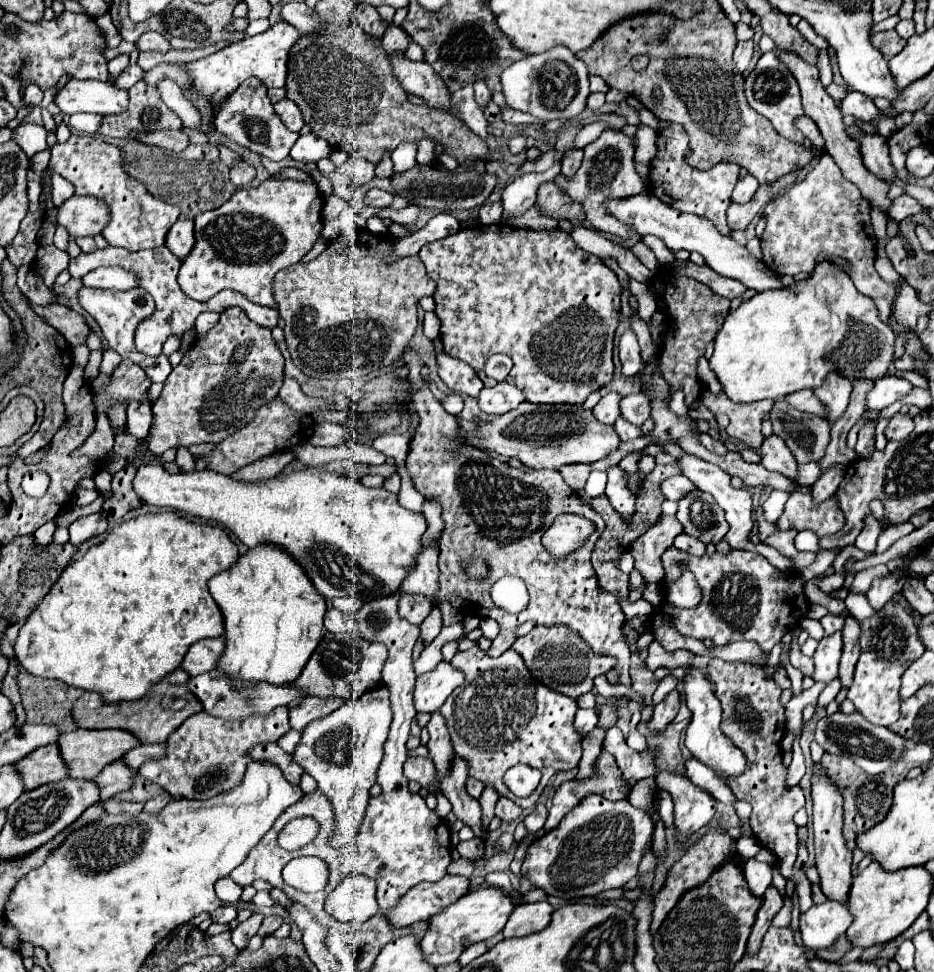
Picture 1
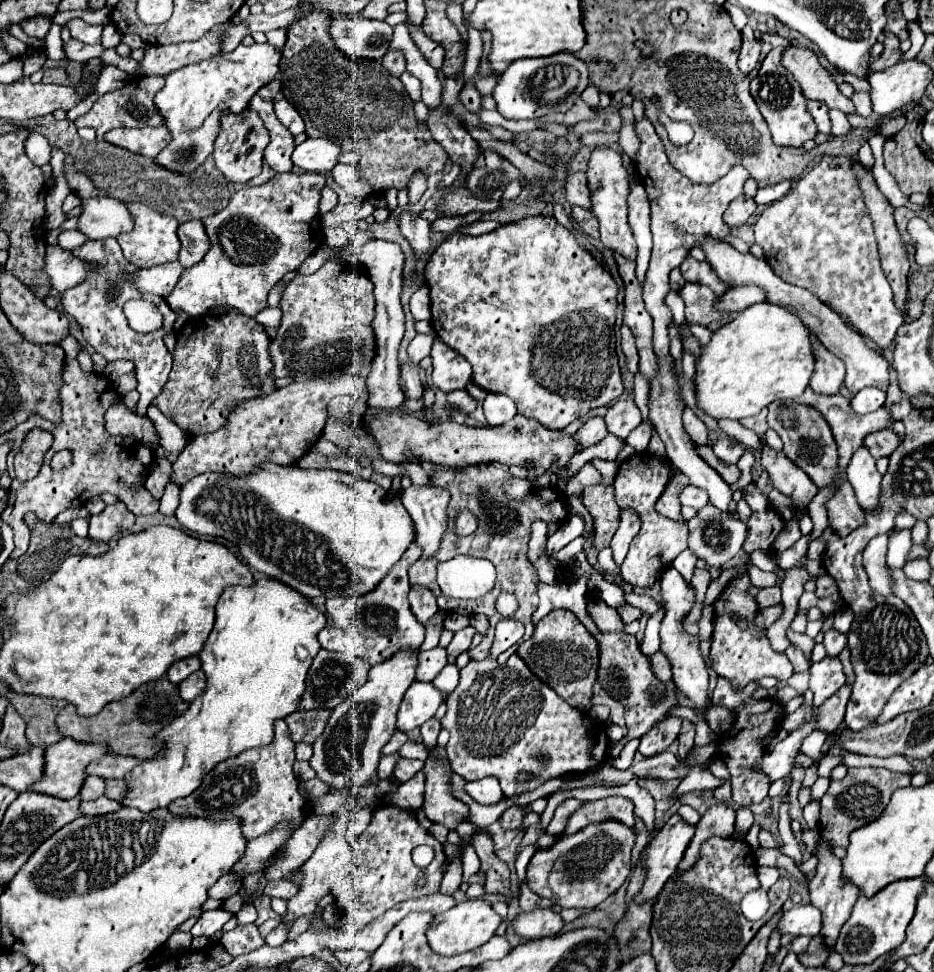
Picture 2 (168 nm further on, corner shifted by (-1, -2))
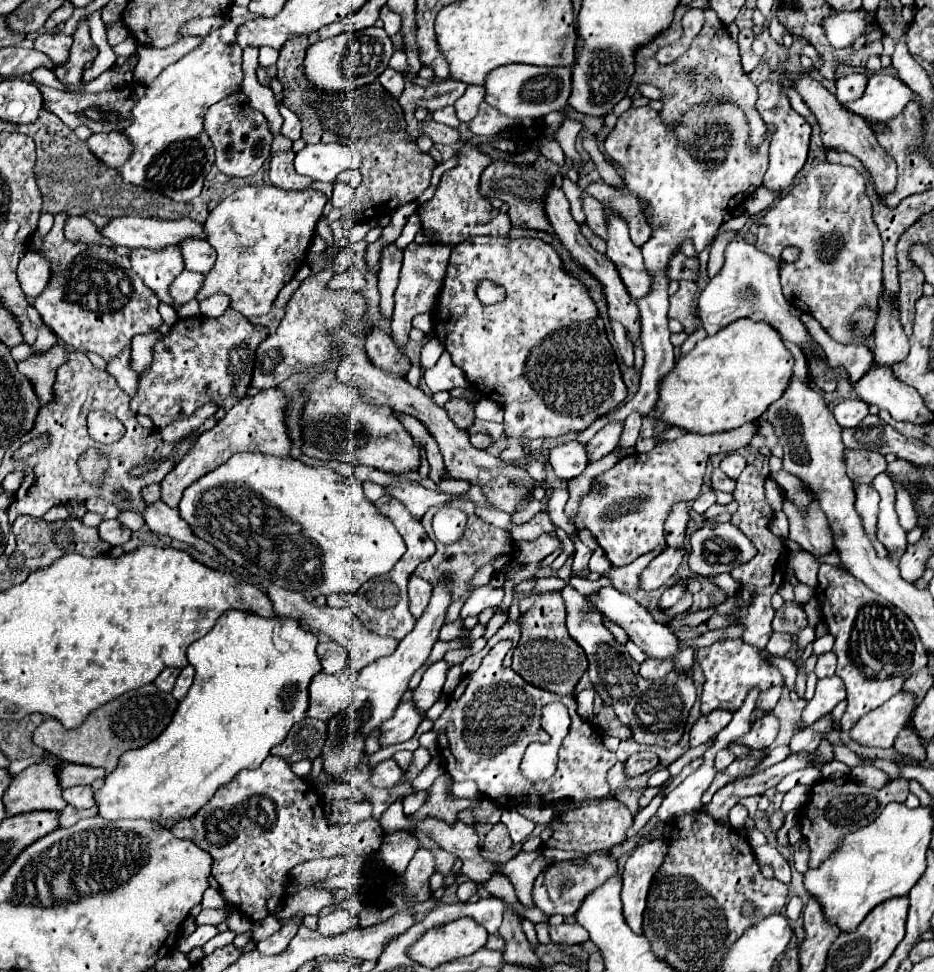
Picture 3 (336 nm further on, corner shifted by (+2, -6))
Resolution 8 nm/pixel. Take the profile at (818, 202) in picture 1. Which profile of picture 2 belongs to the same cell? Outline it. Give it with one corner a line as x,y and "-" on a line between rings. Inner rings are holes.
822,156
822,160
810,172
806,172
784,198
772,202
760,214
754,226
754,234
756,234
756,244
764,248
766,262
784,282
802,286
812,294
816,294
836,312
848,316
848,320
862,334
870,336
878,346
886,348
894,340
898,326
904,322
904,316
896,308
892,288
880,268
880,256
876,248
872,220
868,216
868,208
858,188
856,176
850,168
850,158

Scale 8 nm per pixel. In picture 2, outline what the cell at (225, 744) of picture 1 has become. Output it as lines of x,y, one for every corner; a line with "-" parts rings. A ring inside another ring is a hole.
276,720
274,724
274,738
272,744
264,748
252,748
240,752
240,756
232,756
222,760
208,776
204,776
200,788
192,792
188,798
174,800
168,810
180,816
202,816
212,820
224,818
242,818
244,836
256,838
272,830
280,820
292,822
296,828
306,818
306,800
298,792
298,780
292,772
294,764
294,744
288,736
288,728
284,720

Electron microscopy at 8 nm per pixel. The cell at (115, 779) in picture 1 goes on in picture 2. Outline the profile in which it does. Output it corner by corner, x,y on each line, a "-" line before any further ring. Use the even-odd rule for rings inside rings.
88,776
84,780
84,786
80,790
80,798
82,800
96,800
104,794
104,788
106,788
106,780
100,778
100,776

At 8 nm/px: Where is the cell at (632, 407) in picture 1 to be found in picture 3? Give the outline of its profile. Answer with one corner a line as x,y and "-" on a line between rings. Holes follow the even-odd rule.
607,424
603,430
599,430
587,444
587,456
589,456
589,462
595,462
595,460
601,460
603,456
611,454
617,444
619,444
619,438
621,438
621,430
623,430
623,424

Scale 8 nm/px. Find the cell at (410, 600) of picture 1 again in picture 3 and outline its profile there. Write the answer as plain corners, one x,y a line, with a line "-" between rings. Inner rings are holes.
411,576
411,580
409,580
409,610
415,618
421,616
423,610
427,608
429,598
431,598
431,588
433,586
427,580

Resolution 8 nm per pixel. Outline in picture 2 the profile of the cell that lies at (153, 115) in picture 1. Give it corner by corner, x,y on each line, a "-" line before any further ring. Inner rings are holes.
150,76
150,78
132,78
124,88
114,90
104,94
102,98
98,98
94,102
94,106
90,108
90,112
86,112
84,116
80,116
74,124
78,128
82,126
90,126
96,130
96,140
102,140
104,134
108,130
114,128
144,128
144,126
164,126
164,118
160,116
160,112
156,112
156,104
152,100
152,96
164,86
164,78
162,76

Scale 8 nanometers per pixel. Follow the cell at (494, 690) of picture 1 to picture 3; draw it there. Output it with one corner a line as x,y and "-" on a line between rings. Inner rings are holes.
499,642
479,666
477,672
465,676
449,698
445,712
435,720
433,730
439,734
439,750
445,768
455,782
473,780
481,794
503,808
515,808
523,802
549,804
559,800
603,800
611,790
605,782
607,770
617,762
613,752
603,746
603,738
593,726
579,718
573,696
557,696
547,690
527,686
511,668
501,668
511,642
-
549,702
563,702
569,708
571,728
565,736
557,772
545,782
529,782
521,774
521,758
531,742
549,742
549,734
539,726
541,708

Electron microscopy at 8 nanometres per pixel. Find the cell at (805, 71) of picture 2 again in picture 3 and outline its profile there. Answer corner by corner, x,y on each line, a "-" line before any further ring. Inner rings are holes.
807,74
797,78
797,88
795,90
801,94
801,98
809,106
809,110
815,114
815,118
821,126
821,140
823,140
825,148
827,150
843,150
843,152
849,152
855,158
859,158
861,164
865,166
865,170
869,172
869,178
873,182
873,188
875,188
877,196
883,200
887,194
891,194
895,190
895,184
897,184
895,162
885,150
881,150
881,146
875,138
875,132
865,124
865,120
861,116
851,114
845,108
841,108
841,102
829,90
825,90
819,82
811,80

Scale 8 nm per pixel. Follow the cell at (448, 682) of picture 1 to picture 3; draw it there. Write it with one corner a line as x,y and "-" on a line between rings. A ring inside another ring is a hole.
405,702
399,704
393,712
393,716
387,720
387,724
381,724
381,736
379,736
379,744
381,746
391,746
397,742
405,742
409,740
419,722
421,722
421,714
417,712
417,708
413,706
413,702

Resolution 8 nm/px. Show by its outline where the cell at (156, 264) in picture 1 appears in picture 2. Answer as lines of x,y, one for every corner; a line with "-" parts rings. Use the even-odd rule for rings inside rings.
60,246
46,248
46,272
50,276
52,288
64,292
82,280
88,278
88,272
96,272
98,266
84,264
84,260
72,256
72,252
62,250

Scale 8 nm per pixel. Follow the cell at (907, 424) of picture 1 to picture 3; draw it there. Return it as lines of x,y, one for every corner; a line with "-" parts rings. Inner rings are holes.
845,448
845,466
853,484
871,484
877,474
885,472
887,460
877,452

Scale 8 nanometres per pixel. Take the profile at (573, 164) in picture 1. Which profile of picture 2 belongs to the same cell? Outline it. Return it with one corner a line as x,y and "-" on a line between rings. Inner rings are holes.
576,172
568,174
566,178
566,200
570,204
590,208
590,198
588,198
588,186
586,186
586,172

